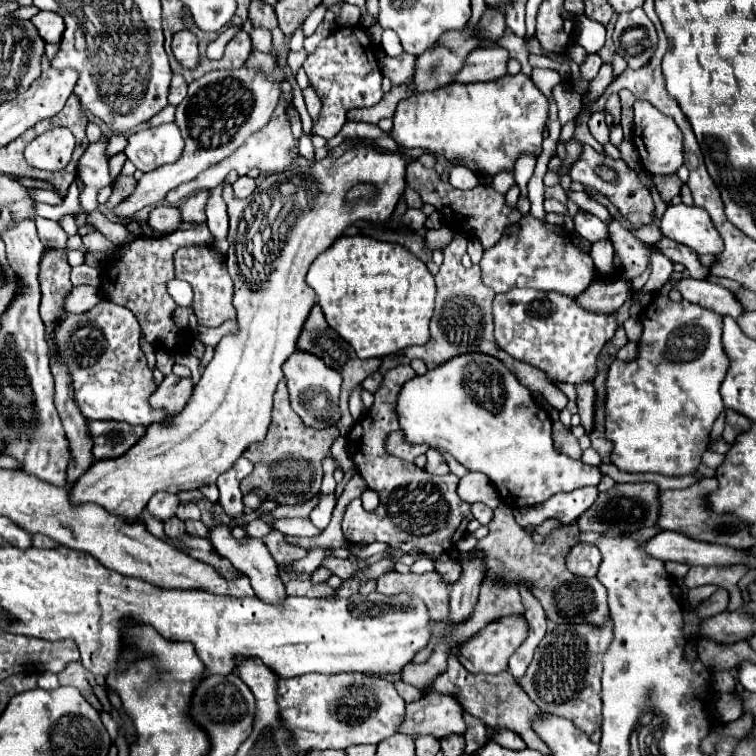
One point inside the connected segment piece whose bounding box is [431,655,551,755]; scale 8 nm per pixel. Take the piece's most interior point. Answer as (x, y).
(495, 699)

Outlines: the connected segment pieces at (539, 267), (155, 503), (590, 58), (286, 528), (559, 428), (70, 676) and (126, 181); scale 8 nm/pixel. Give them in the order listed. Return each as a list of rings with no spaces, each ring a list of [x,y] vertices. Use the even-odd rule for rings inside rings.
[[[531,215],[521,217],[517,233],[503,235],[491,249],[487,249],[479,265],[483,283],[495,293],[507,293],[515,287],[533,287],[577,297],[595,277],[593,259],[571,241],[571,235],[562,226],[547,225]]]
[[[155,493],[147,507],[155,517],[159,517],[161,521],[167,521],[169,517],[175,515],[177,505],[179,505],[179,497],[177,495],[173,495],[173,493]]]
[[[587,55],[587,59],[585,59],[585,63],[581,65],[581,77],[585,79],[585,81],[591,81],[595,75],[597,75],[597,71],[601,69],[601,57],[599,55]]]
[[[295,517],[295,519],[279,519],[273,521],[273,527],[279,529],[285,535],[293,537],[315,537],[321,535],[321,529],[317,529],[309,517]]]
[[[561,421],[553,423],[553,441],[555,441],[555,449],[573,457],[573,459],[581,459],[581,447],[579,441],[573,437],[571,429],[565,427]]]
[[[69,663],[61,673],[59,673],[59,683],[61,685],[73,685],[77,687],[97,709],[101,709],[101,705],[97,703],[97,697],[91,693],[91,685],[85,677],[85,669],[81,663]]]
[[[121,177],[115,181],[113,185],[113,193],[109,197],[109,201],[105,203],[107,209],[113,209],[117,203],[121,203],[129,193],[133,193],[133,187],[135,187],[135,177]]]

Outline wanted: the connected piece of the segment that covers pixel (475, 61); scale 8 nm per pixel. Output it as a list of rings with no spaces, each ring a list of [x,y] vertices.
[[[503,47],[473,51],[465,61],[465,67],[457,75],[457,81],[459,83],[495,81],[507,75],[507,61],[509,61],[509,51]]]

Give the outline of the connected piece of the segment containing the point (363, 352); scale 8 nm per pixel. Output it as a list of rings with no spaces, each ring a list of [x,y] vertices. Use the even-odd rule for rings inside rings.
[[[339,237],[309,267],[307,283],[315,289],[317,301],[327,323],[355,349],[361,359],[387,357],[409,345],[425,345],[429,341],[429,319],[433,315],[435,281],[425,263],[399,243],[383,243],[371,237]]]

